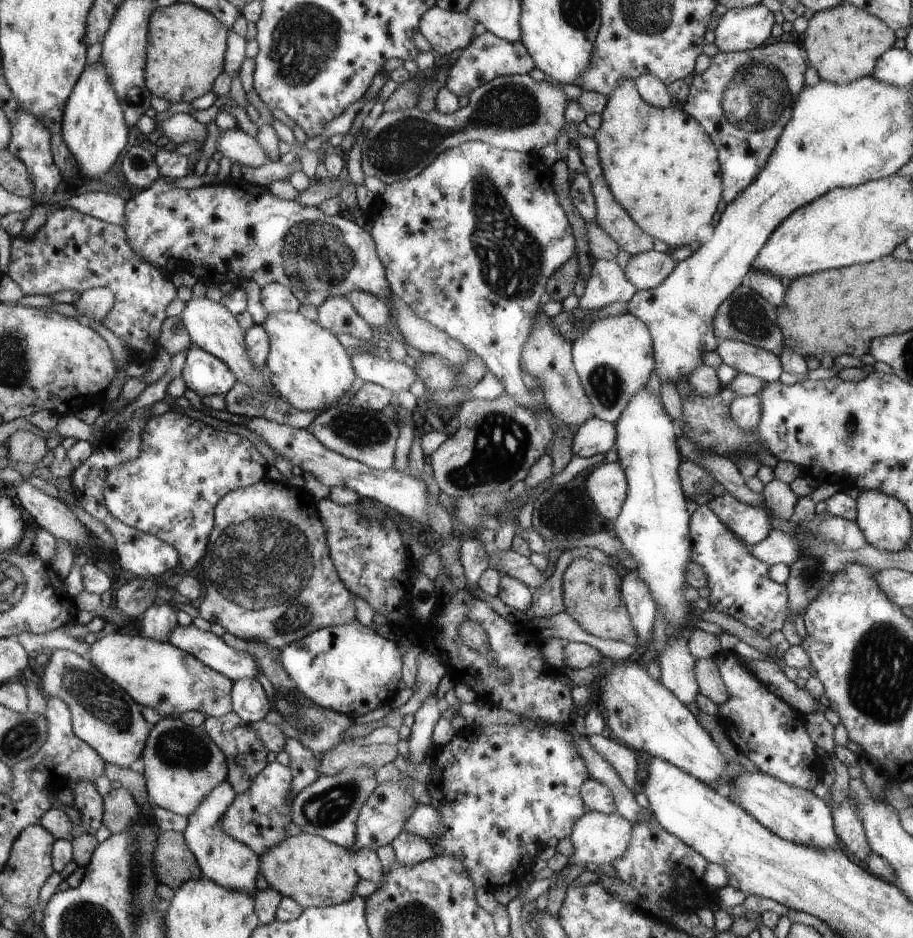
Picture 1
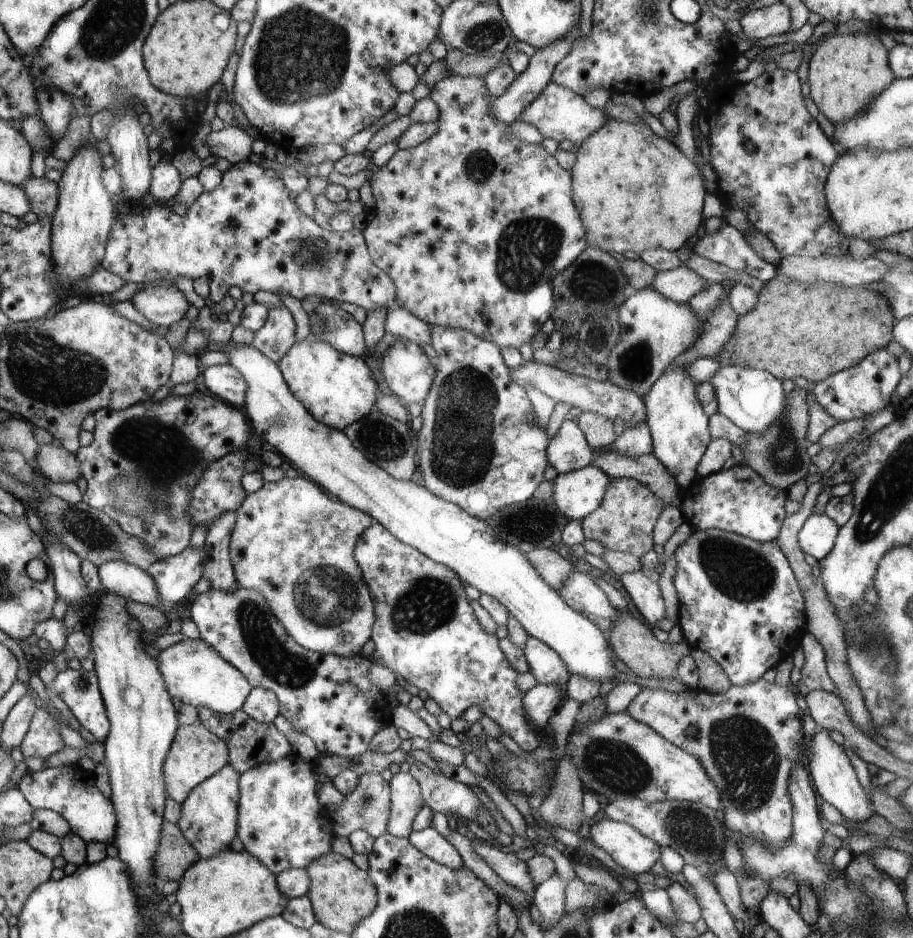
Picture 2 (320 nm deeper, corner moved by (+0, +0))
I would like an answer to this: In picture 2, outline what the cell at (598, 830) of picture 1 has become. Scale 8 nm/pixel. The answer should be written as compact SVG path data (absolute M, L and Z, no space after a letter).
M602 818L594 823L589 830L590 840L599 848L608 853L612 859L632 875L651 872L652 866L661 860L661 846L650 840L644 834L634 829L632 825Z

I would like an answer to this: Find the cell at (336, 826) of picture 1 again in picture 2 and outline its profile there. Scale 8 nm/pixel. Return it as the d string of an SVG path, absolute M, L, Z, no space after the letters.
M377 773L360 775L356 790L346 794L341 805L333 809L331 815L334 816L334 832L338 834L338 837L348 838L356 830L364 830L374 839L386 834L388 832L388 818L390 818L389 782Z

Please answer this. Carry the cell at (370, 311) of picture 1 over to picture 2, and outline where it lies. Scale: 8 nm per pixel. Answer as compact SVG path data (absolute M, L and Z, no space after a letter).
M401 307L388 309L384 330L388 339L402 339L416 344L430 344L432 328L420 318Z

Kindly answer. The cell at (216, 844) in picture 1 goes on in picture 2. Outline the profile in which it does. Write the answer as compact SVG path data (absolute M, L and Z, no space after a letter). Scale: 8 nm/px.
M230 764L217 775L210 776L205 783L198 784L185 803L182 803L182 816L178 820L186 841L197 850L201 858L212 858L230 850L236 838L238 826L238 805L240 803L240 774Z

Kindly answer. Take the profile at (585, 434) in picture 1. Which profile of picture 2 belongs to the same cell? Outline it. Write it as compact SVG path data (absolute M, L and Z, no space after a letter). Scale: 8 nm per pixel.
M567 417L550 440L550 466L559 474L570 473L589 466L593 458L594 450L588 445L585 433Z

